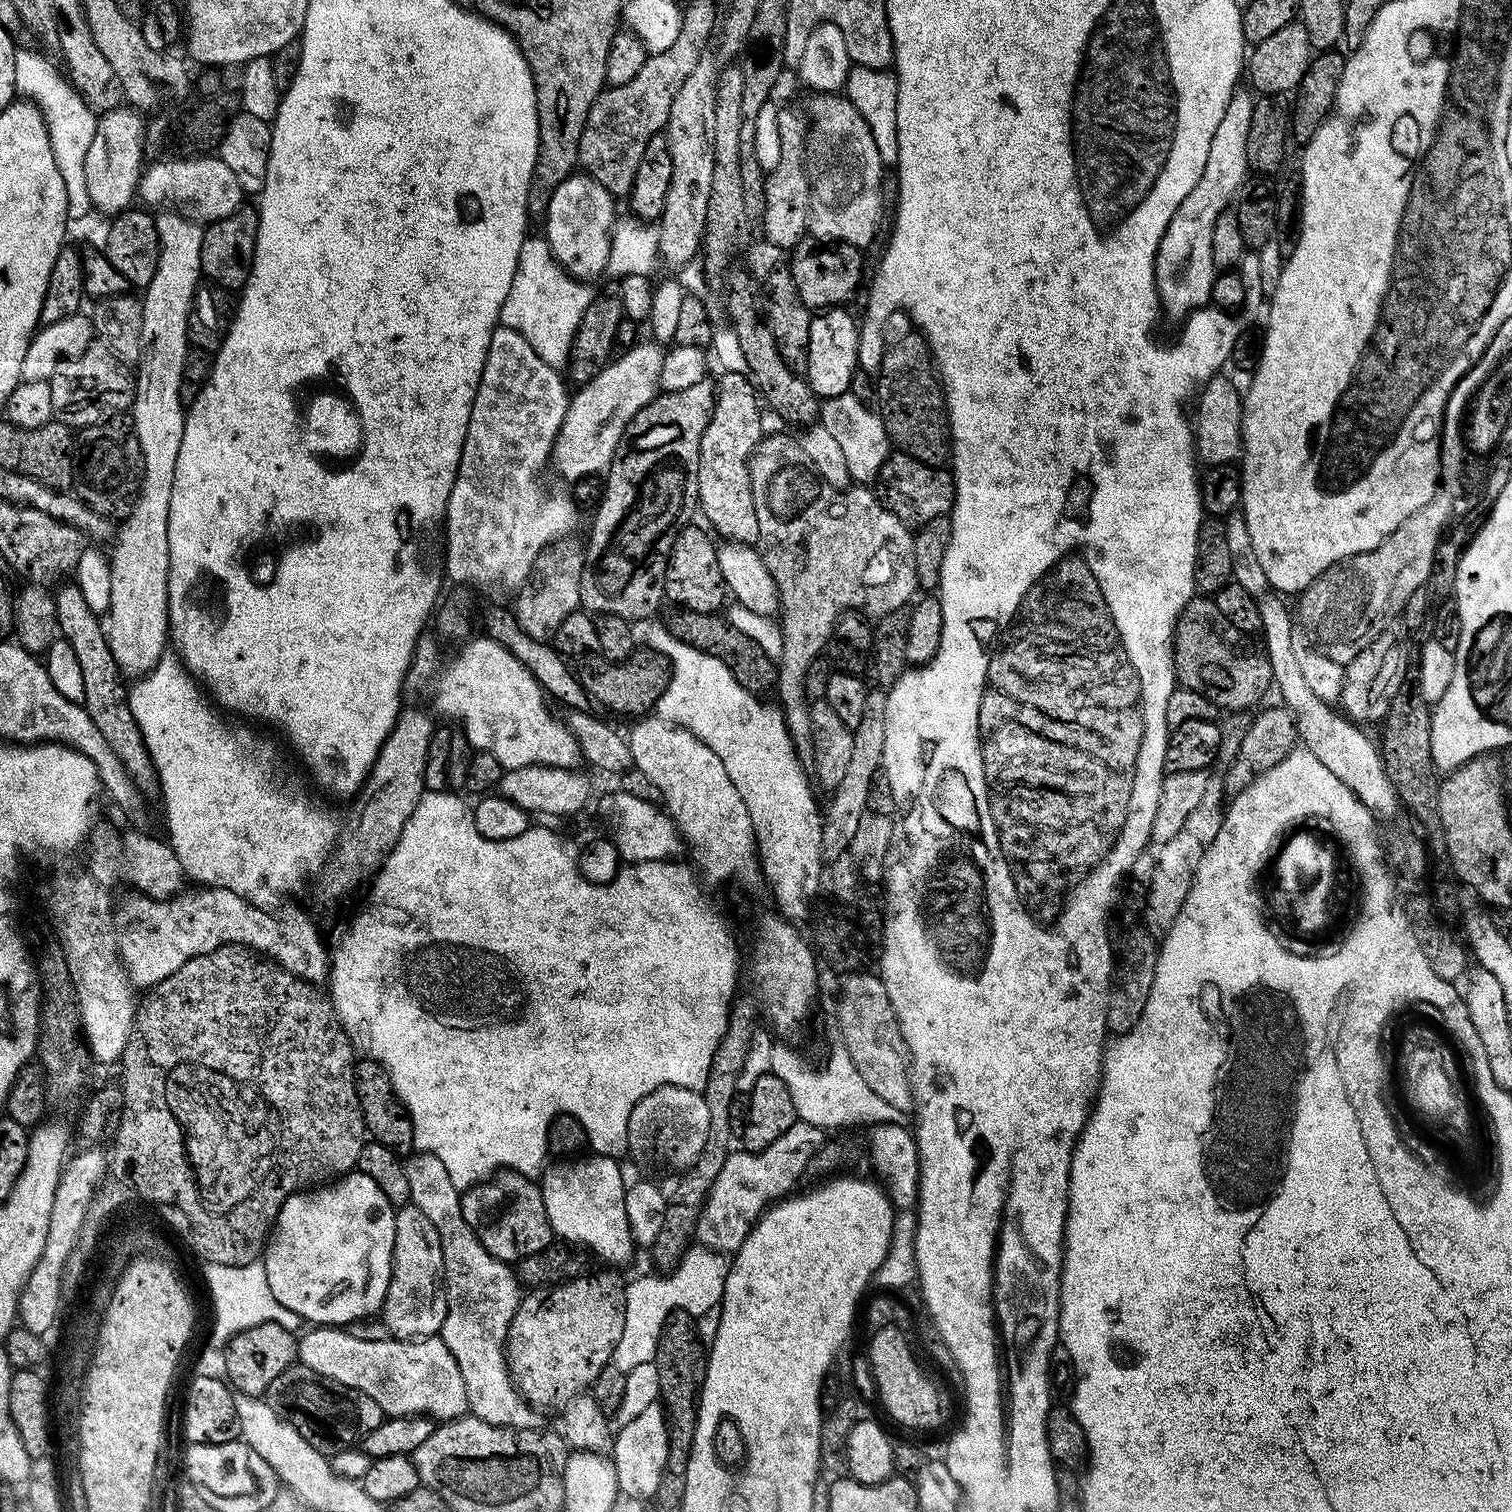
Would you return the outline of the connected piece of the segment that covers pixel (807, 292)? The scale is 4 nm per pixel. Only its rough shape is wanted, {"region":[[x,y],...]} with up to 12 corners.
{"region":[[805,238],[791,249],[798,298],[809,310],[847,305],[861,249]]}

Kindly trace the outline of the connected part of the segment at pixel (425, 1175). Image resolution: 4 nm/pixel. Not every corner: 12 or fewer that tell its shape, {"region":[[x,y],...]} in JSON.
{"region":[[434,1154],[404,1160],[442,1242],[446,1318],[471,1415],[539,1429],[504,1339],[522,1285],[462,1218]]}

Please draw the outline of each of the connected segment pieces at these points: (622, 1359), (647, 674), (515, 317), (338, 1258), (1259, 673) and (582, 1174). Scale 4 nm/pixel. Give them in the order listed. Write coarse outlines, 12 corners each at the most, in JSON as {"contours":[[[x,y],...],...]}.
{"contours":[[[687,1249],[673,1275],[625,1283],[611,1365],[656,1357],[674,1310],[700,1316],[724,1296],[729,1261]],[[644,650],[575,674],[595,703],[647,715],[667,688],[669,669]],[[551,255],[521,258],[500,324],[547,357],[590,301]],[[353,1170],[284,1200],[262,1263],[312,1326],[384,1307],[396,1208]],[[1193,598],[1172,638],[1179,687],[1240,712],[1272,684],[1267,652]],[[577,1155],[538,1183],[553,1233],[624,1264],[634,1241],[615,1156]]]}

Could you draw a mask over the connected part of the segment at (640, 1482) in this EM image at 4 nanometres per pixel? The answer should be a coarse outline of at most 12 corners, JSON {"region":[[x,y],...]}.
{"region":[[652,1404],[613,1435],[619,1493],[655,1497],[669,1456]]}

